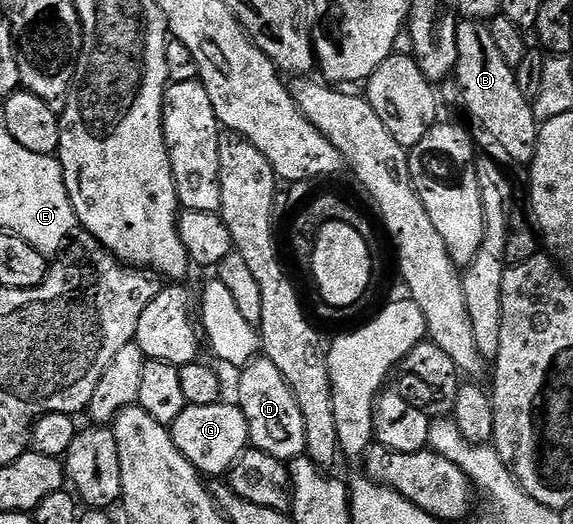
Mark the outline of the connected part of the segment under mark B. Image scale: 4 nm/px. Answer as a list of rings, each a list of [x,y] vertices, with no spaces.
[[[462,19],[456,28],[456,43],[458,55],[454,73],[462,103],[465,102],[470,114],[513,161],[525,162],[524,164],[532,163],[537,147],[539,123],[533,116],[532,105],[518,90],[515,71],[510,61],[500,55],[499,44],[491,37],[491,28],[478,19]]]

